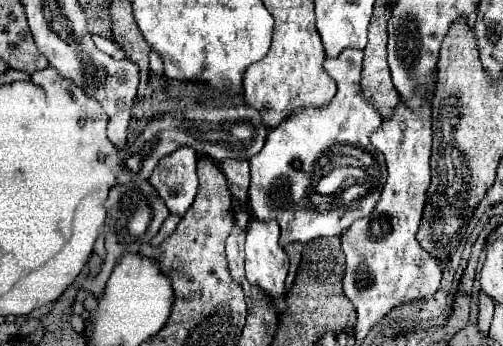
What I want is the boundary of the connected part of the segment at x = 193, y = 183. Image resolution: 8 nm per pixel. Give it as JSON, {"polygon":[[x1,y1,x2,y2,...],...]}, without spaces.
{"polygon":[[182,146,174,154,164,156,150,176,150,182,158,190,160,198,166,202,170,212,178,216,188,210,198,190,196,160,196,152]]}

